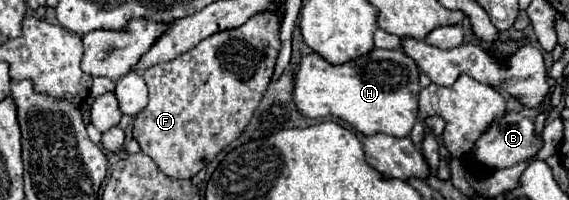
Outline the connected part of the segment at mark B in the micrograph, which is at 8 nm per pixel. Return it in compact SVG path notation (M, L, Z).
M506 113L500 121L494 121L490 129L476 141L476 161L490 169L504 169L518 165L520 161L532 159L542 147L542 135L534 133L532 119L520 115L520 113Z

